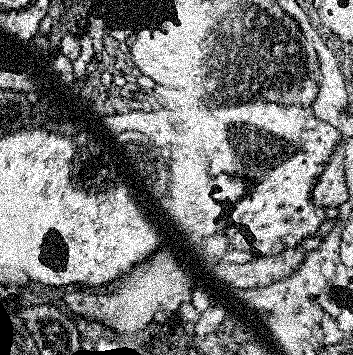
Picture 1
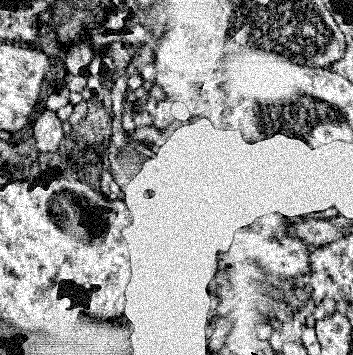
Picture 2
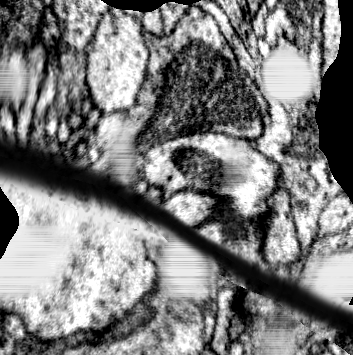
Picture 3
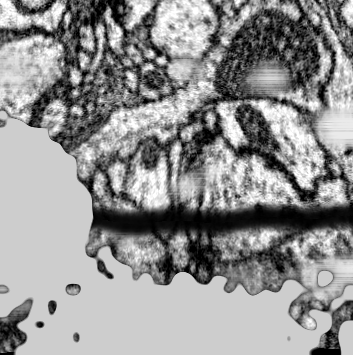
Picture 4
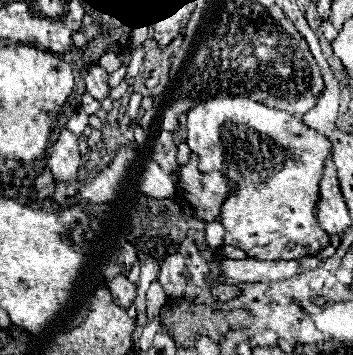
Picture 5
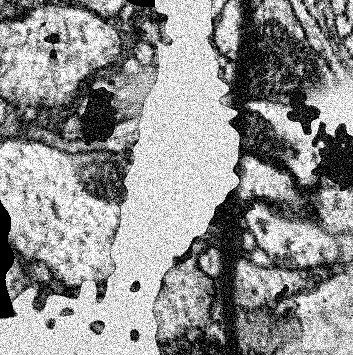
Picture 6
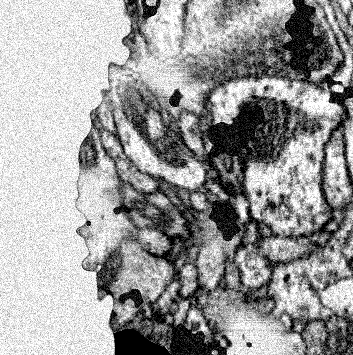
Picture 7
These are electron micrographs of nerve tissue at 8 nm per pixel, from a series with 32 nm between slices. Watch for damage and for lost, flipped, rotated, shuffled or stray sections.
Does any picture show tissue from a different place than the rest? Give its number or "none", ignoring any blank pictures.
none

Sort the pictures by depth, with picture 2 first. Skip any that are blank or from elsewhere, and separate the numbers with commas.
2, 7, 5, 1, 3, 6, 4

